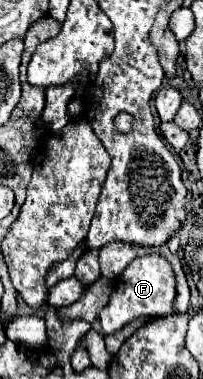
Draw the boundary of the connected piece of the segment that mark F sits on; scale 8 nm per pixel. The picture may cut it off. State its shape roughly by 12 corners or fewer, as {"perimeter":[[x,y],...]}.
{"perimeter":[[162,254],[136,258],[100,310],[104,334],[174,314],[176,278]]}

